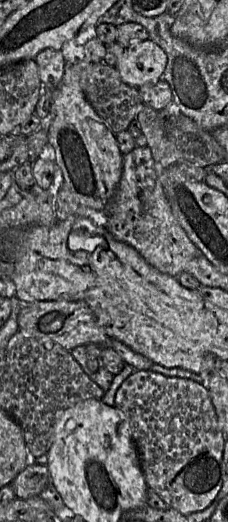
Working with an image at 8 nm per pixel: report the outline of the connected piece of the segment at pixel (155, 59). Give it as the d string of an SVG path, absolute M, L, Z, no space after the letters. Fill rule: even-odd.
M150 39L131 43L115 67L126 84L139 88L155 84L165 70L167 55L163 48Z

